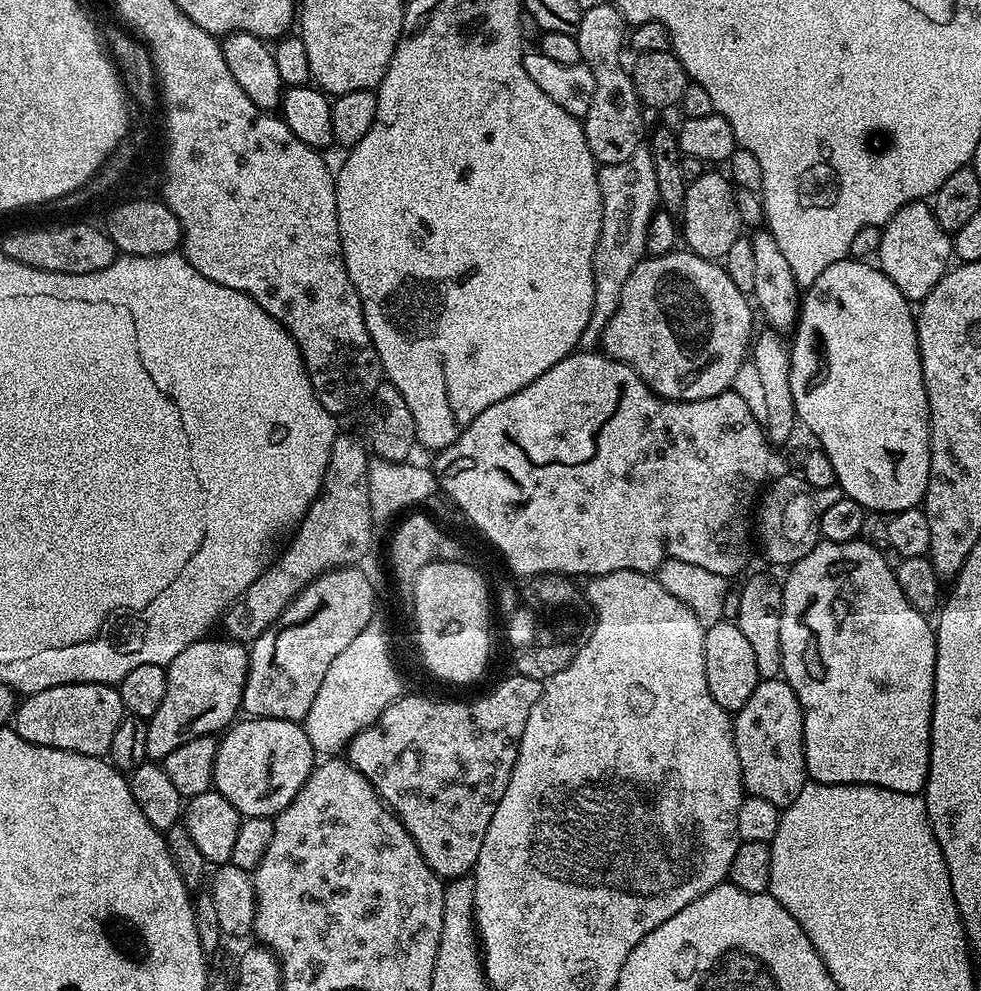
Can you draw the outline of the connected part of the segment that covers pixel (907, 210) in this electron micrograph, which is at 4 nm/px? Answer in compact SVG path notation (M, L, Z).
M915 200L912 204L902 206L898 214L894 214L883 225L880 234L880 251L878 267L881 272L902 290L909 302L919 302L938 286L940 279L950 267L953 259L952 236L938 226L938 218L934 218L931 203Z

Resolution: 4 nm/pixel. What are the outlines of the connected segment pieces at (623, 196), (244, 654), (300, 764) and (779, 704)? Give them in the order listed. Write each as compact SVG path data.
M647 147L634 150L632 157L625 164L606 164L599 169L600 193L602 194L602 226L600 237L594 250L594 308L586 330L582 330L579 347L592 350L603 341L604 331L618 310L622 298L622 286L630 278L630 270L638 266L646 253L646 230L650 218L660 204L658 182L654 182L654 159L649 156Z
M211 638L196 640L166 666L166 698L162 698L162 706L158 706L158 714L148 721L146 730L149 761L163 762L166 754L182 742L216 736L237 719L236 711L241 711L244 702L249 649L240 642L227 643L219 644Z
M244 718L233 723L219 737L212 771L215 791L226 798L245 816L275 818L304 788L306 778L317 763L318 754L310 746L310 738L294 720Z
M761 680L746 706L735 713L734 731L745 793L766 798L766 802L774 802L781 810L787 808L806 783L804 711L787 680Z

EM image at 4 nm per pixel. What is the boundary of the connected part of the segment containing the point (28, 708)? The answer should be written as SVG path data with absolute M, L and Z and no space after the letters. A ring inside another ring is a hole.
M59 684L25 695L16 705L14 730L26 742L87 756L108 756L114 730L125 718L119 687L110 684Z

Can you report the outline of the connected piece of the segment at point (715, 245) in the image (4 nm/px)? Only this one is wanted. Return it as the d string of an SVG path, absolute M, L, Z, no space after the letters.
M705 170L698 178L688 181L688 189L678 213L678 227L687 251L707 260L723 261L726 250L741 239L742 225L736 209L736 188L723 171Z

